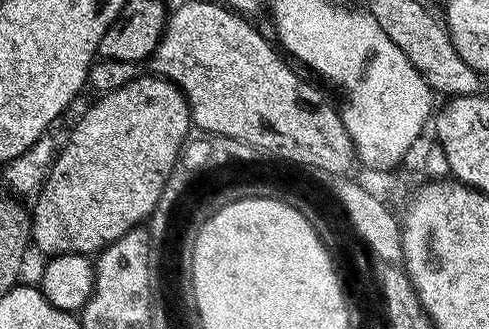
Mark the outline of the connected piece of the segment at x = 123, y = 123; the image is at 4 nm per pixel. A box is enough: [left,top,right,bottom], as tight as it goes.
[30,74,191,257]

